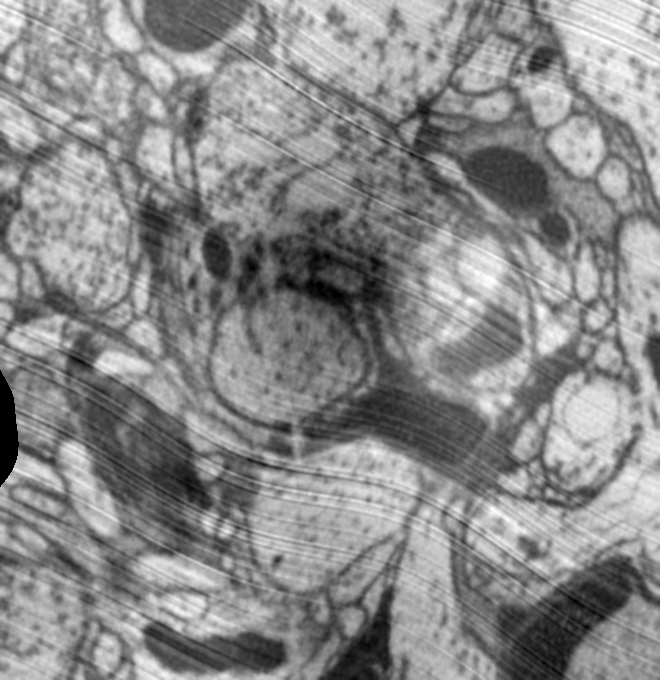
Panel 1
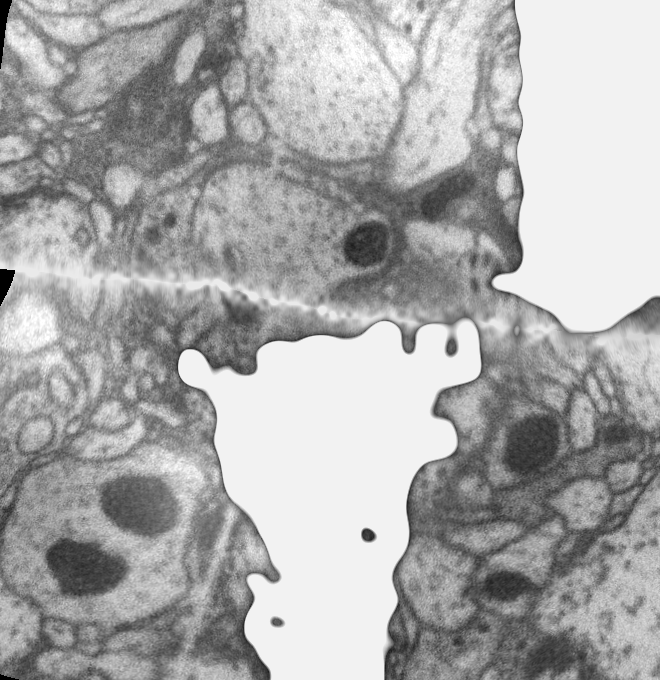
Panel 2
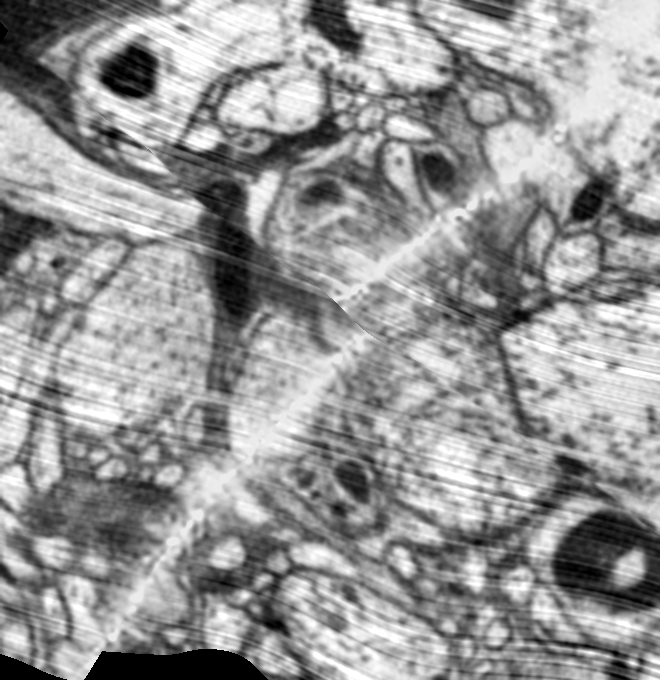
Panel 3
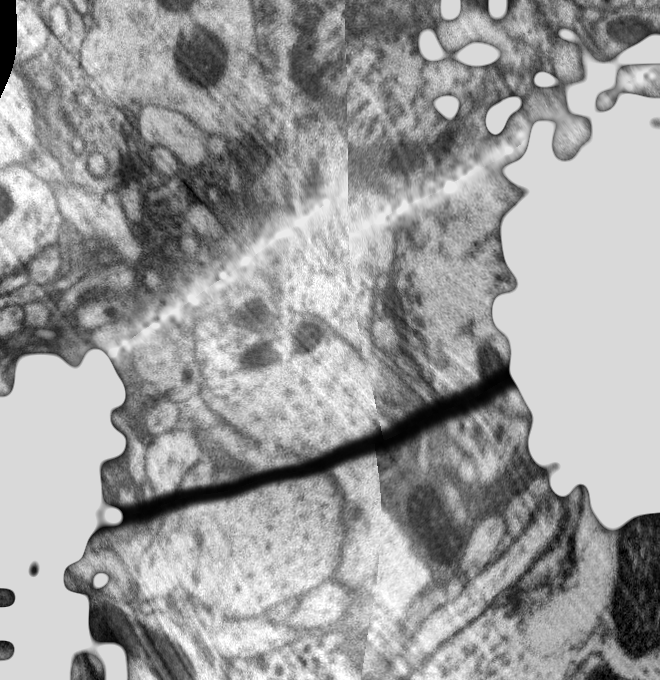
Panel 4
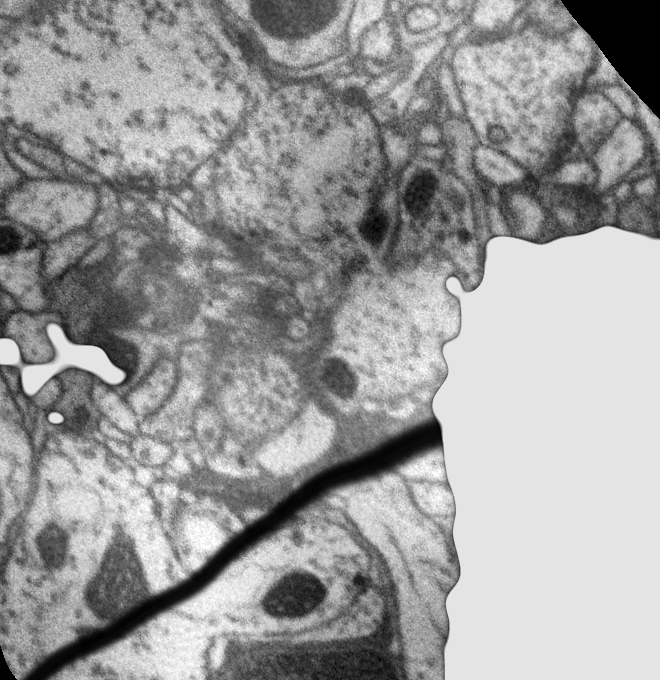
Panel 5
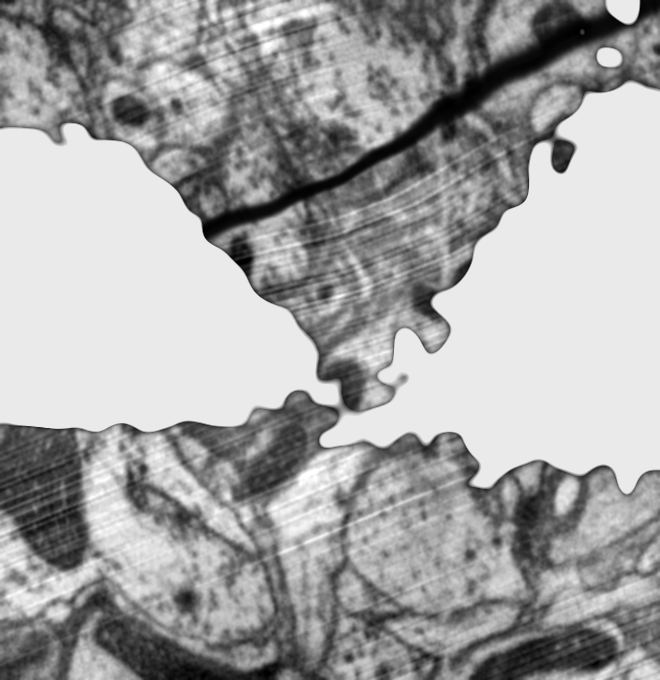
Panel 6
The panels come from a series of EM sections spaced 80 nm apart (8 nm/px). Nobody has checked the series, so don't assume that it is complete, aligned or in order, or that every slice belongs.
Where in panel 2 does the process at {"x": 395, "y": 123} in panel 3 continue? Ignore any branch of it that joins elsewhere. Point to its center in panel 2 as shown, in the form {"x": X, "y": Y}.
{"x": 582, "y": 430}

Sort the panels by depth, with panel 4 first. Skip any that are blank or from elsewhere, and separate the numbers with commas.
4, 6, 2, 5, 3, 1

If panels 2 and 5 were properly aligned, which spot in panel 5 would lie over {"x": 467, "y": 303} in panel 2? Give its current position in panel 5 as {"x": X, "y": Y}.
{"x": 225, "y": 414}

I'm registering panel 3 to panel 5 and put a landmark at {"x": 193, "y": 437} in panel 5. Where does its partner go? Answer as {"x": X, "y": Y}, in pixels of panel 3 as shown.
{"x": 345, "y": 158}

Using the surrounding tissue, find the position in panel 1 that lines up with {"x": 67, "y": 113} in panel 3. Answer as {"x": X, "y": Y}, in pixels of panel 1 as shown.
{"x": 485, "y": 611}

